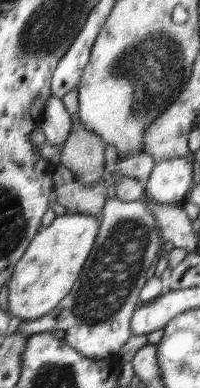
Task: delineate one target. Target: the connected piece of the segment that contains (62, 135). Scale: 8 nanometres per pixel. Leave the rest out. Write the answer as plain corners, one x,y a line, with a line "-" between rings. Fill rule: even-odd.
52,97
46,105
46,115
42,123
42,131
48,145
62,147
71,132
70,113
65,109
59,97

